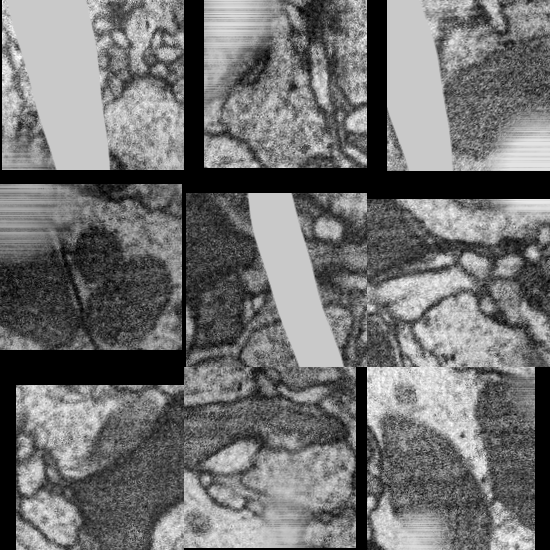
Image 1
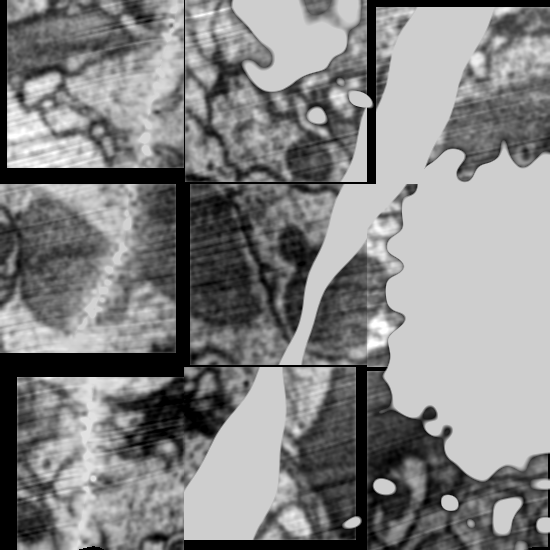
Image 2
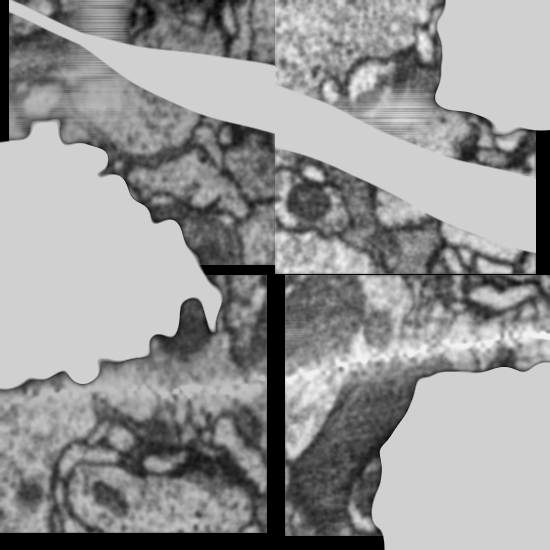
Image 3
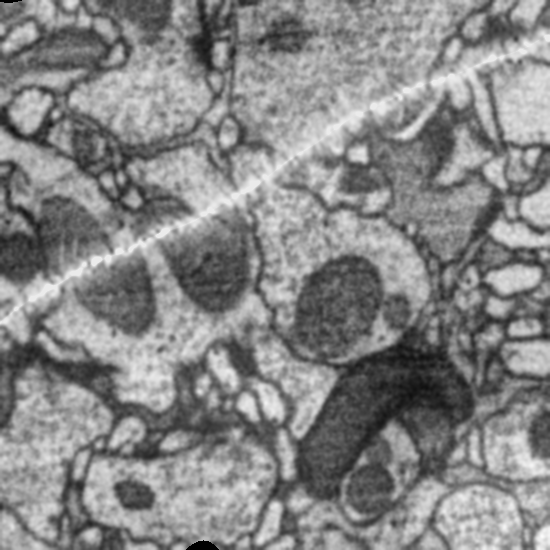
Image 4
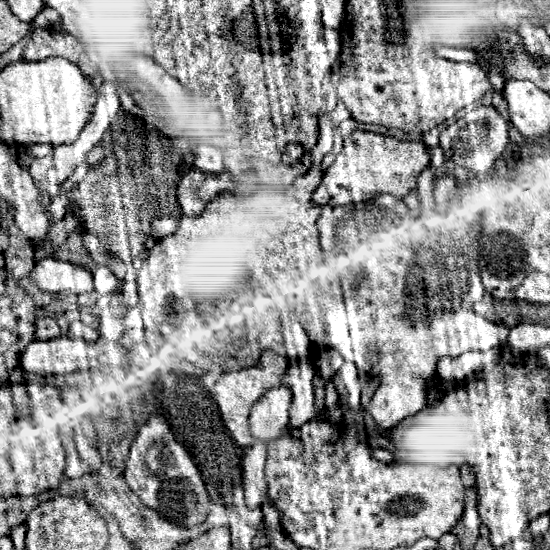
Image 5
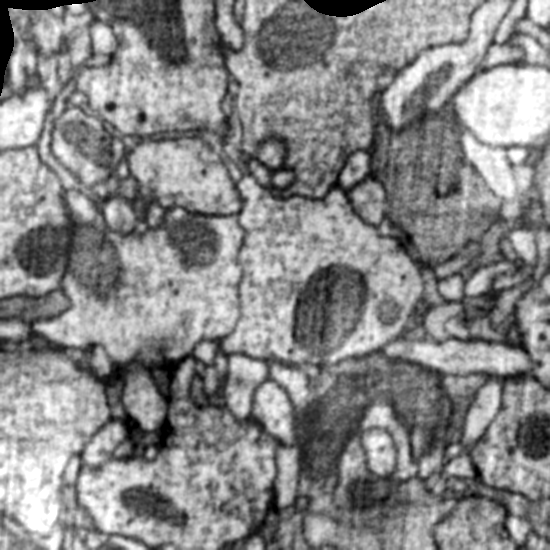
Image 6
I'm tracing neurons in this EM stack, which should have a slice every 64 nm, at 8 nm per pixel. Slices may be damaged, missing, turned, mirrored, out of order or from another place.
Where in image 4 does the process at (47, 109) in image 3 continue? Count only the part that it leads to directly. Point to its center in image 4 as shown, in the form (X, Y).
(28, 115)

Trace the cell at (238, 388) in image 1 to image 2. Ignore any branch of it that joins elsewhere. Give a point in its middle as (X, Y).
(29, 0)

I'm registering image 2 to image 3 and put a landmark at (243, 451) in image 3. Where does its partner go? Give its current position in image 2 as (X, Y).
(227, 402)

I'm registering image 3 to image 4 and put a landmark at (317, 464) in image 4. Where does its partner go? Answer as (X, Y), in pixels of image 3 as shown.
(320, 476)

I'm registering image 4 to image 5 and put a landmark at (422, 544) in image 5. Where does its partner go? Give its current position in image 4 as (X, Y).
(125, 534)

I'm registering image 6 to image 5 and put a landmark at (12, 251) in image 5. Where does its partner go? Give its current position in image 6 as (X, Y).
(548, 256)

